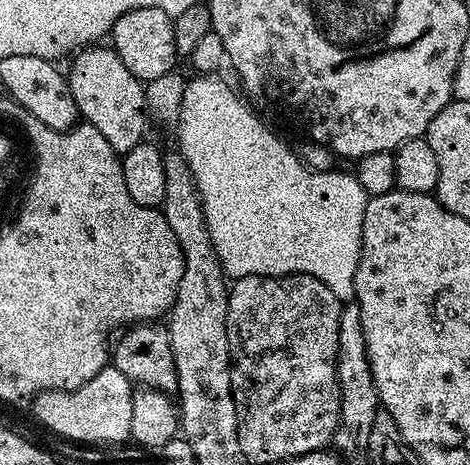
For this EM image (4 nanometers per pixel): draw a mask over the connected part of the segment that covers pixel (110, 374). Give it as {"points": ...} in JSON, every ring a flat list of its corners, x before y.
{"points":[[107,364,92,380,88,380,75,390,46,390,32,400,34,414,46,430,67,438,70,442,95,442,102,446,105,442,122,442,130,438,132,432,132,400,135,387,112,364]]}

